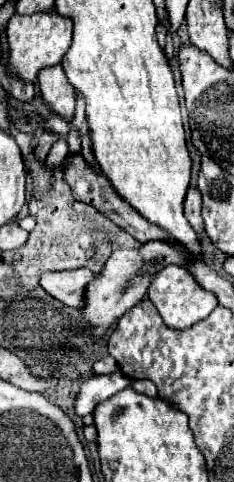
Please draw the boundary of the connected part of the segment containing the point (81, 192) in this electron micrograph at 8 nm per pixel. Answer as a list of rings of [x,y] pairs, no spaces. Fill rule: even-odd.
[[[74,153],[74,155],[68,155],[68,157],[62,161],[62,169],[64,169],[64,179],[66,179],[66,183],[70,185],[74,199],[96,207],[102,215],[106,215],[106,217],[108,217],[110,221],[114,221],[118,227],[122,227],[124,231],[128,231],[128,233],[130,233],[134,239],[138,239],[140,243],[148,243],[148,241],[152,241],[152,239],[168,239],[168,237],[170,237],[168,231],[164,231],[164,229],[160,229],[158,225],[154,225],[154,223],[150,223],[148,219],[144,219],[128,201],[124,201],[124,199],[116,193],[116,189],[112,187],[112,183],[108,183],[108,177],[106,177],[106,175],[102,175],[102,173],[96,175],[96,169],[94,169],[92,165],[88,165],[82,155],[76,155],[76,153]]]

